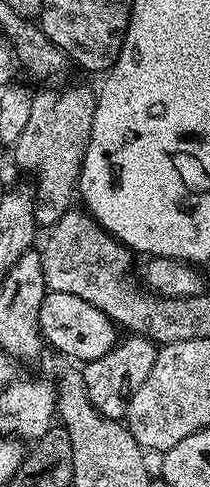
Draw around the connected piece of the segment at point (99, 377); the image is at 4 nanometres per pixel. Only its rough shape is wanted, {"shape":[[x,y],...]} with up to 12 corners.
{"shape":[[134,334],[81,368],[89,402],[122,421],[157,345]]}

